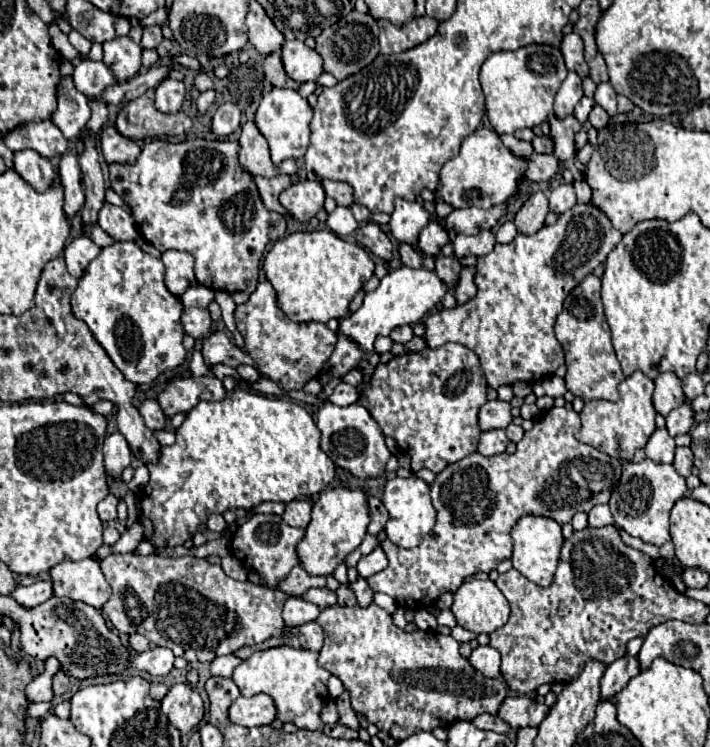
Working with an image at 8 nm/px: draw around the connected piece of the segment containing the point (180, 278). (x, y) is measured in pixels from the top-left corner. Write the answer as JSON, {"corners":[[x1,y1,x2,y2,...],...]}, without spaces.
{"corners":[[166,250,162,252,162,262,166,266,166,288,174,296,182,296,184,290,194,282,192,254,180,250]]}

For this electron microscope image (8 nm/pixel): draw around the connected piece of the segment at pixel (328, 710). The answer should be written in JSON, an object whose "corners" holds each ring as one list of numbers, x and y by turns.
{"corners":[[330,700,330,702,327,702,326,705,322,707,320,717,324,724,332,724,338,721,339,716,334,701]]}

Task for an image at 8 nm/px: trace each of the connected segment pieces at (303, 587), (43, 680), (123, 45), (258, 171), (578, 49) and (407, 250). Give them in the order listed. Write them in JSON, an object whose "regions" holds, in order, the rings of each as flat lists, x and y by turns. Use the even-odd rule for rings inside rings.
{"regions":[[[294,566,276,588,288,596,302,596,310,588,324,588,324,586,326,586,326,578,304,574,302,566]],[[56,658,46,660,46,668,42,674,38,674,28,686,26,686,26,696,32,702,50,702,52,700,52,674,58,670]],[[128,36,104,42,104,64,112,70,118,82,124,82,138,74,142,50]],[[246,122,242,126,242,134,240,134,240,152,238,152,238,160,240,166,252,174,252,176,266,176,272,178,276,174,288,174,294,176,298,172,296,162,294,160,286,160,280,166,272,166,272,158,270,158,270,150,268,150,268,142,266,138,260,134,260,130,256,128,254,122]],[[570,32,568,36,562,38,560,50,564,54,566,68,570,72,576,72,580,78,586,78,588,76,588,66,584,62,584,44,582,44,582,38,576,32]],[[400,244,398,252,400,252,402,262,404,262,406,266,410,266,410,268,420,268,420,266,422,266,422,262,424,262,422,252,420,252,420,250,416,250,416,248,414,248,414,246,410,246,410,244]]]}

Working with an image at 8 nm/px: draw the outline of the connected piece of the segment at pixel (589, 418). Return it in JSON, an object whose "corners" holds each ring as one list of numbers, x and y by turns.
{"corners":[[634,372,632,376,620,382,618,402,606,402,606,400,586,402,584,410,580,412,582,430,576,434,576,440,590,444,598,450,604,450,608,456,616,460,632,460,634,452,638,448,644,448,648,438,656,430,654,424,656,410,652,406,652,390,654,390,654,382,646,378,642,372]]}

